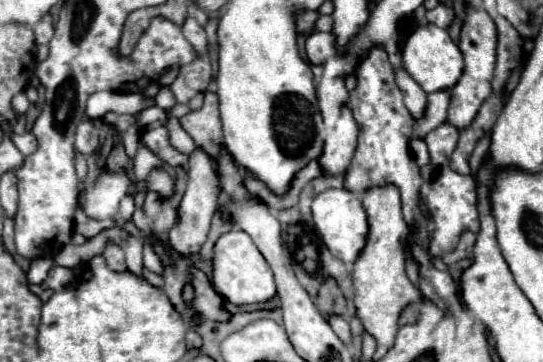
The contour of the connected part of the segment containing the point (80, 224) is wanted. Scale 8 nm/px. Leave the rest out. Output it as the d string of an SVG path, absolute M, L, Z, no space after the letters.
M78 204L76 206L76 214L74 214L74 230L78 232L78 234L82 234L84 238L94 238L96 234L100 234L102 230L107 228L115 227L116 224L113 220L92 220L92 218L88 218L86 214L84 214L84 210L82 210L82 206Z

